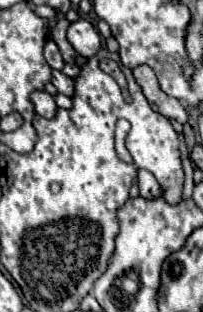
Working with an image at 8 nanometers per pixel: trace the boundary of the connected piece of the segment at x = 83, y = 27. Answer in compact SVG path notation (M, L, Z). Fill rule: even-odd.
M83 18L75 20L75 22L67 28L67 38L69 38L71 46L73 46L81 56L85 56L85 58L95 56L95 54L99 52L99 48L101 48L101 36L99 36L97 28L95 28L91 22L83 20Z

